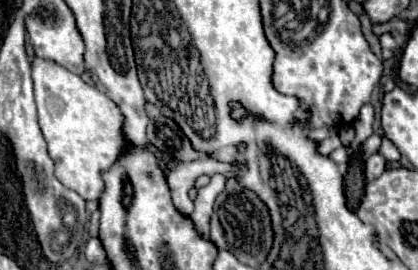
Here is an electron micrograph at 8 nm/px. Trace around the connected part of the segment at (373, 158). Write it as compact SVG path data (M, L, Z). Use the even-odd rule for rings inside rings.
M379 151L369 155L367 161L365 161L365 177L367 177L367 181L377 179L385 171L385 167L387 167L387 161L385 161L385 157Z

